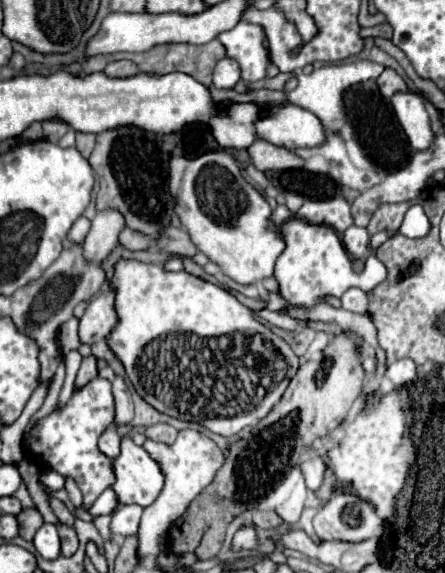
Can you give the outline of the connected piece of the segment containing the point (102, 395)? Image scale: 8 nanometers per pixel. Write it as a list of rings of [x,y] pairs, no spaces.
[[[96,378],[88,382],[82,390],[74,392],[68,404],[58,412],[42,418],[32,428],[32,442],[28,456],[38,458],[38,464],[56,470],[62,476],[72,476],[82,490],[84,508],[90,508],[94,500],[112,484],[112,460],[106,458],[98,448],[98,438],[114,422],[114,396],[112,384],[108,380]]]

